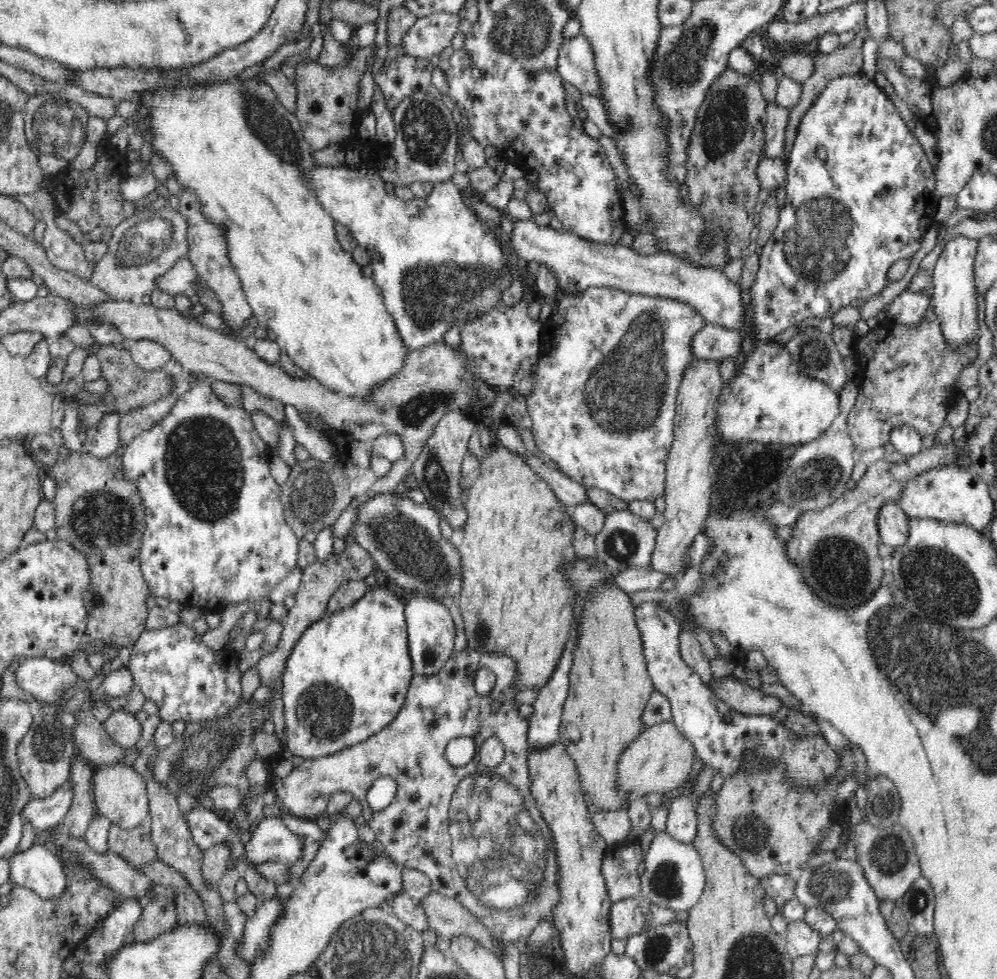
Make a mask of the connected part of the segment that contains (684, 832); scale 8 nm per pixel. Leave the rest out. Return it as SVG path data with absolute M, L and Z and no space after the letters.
M684 796L674 797L669 803L665 833L674 840L692 845L698 834L695 804Z

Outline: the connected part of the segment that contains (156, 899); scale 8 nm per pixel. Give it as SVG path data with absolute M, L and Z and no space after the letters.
M154 896L143 909L140 919L132 930L131 941L136 943L148 942L156 939L160 934L173 930L177 924L177 906L175 898Z

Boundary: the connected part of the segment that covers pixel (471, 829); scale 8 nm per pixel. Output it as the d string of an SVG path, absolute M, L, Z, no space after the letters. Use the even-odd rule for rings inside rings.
M465 648L463 651L456 653L454 658L449 658L439 672L433 676L414 673L402 710L400 710L398 716L396 716L386 728L382 728L380 732L373 734L370 738L366 738L365 741L359 742L357 745L350 746L348 749L338 751L337 753L325 757L305 759L305 761L300 764L300 766L294 768L288 776L282 779L273 779L271 782L271 789L275 793L278 800L277 803L289 814L308 819L317 819L326 815L326 804L328 804L332 794L335 792L350 792L353 798L358 800L362 805L361 814L364 816L364 824L370 826L375 832L375 838L378 839L378 842L382 842L385 856L390 856L394 862L403 867L414 868L422 872L430 879L434 891L438 892L440 895L455 899L460 905L468 909L470 913L474 914L476 918L479 918L482 921L482 924L487 927L488 930L491 930L495 936L500 938L502 942L518 942L520 938L528 938L528 934L532 934L532 930L540 924L540 920L546 918L546 920L550 922L550 925L555 922L553 911L559 904L560 886L555 842L550 839L548 823L544 821L544 817L542 817L542 813L538 810L536 801L531 793L527 763L527 752L529 751L528 735L526 735L528 734L530 721L528 721L528 718L526 717L520 717L518 702L514 697L517 693L516 689L514 689L517 675L516 661L514 661L512 657L494 652L480 653L470 648ZM480 668L489 668L496 675L497 680L495 686L489 695L480 695L476 693L476 690L474 689L474 679L477 670ZM494 702L498 702L499 704L499 708L495 711L492 709L492 704L494 704ZM456 737L470 737L476 742L476 755L474 755L474 758L468 764L459 767L450 764L444 754L448 742ZM490 737L497 737L500 739L500 742L504 744L504 765L503 768L499 770L486 769L479 759L478 754L480 752L480 747L484 744L484 741ZM382 777L390 777L396 781L396 796L386 808L375 811L368 804L367 792L368 788L372 786L372 782ZM540 880L542 880L542 888L538 890L538 896L534 898L532 904L526 904L526 898L530 896L530 890L534 890L536 886L540 886Z

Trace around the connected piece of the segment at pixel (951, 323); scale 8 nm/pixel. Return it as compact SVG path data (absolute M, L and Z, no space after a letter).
M963 236L954 237L947 243L933 269L933 309L939 318L942 334L952 346L962 346L980 338L978 302L976 301L974 261L979 241Z

